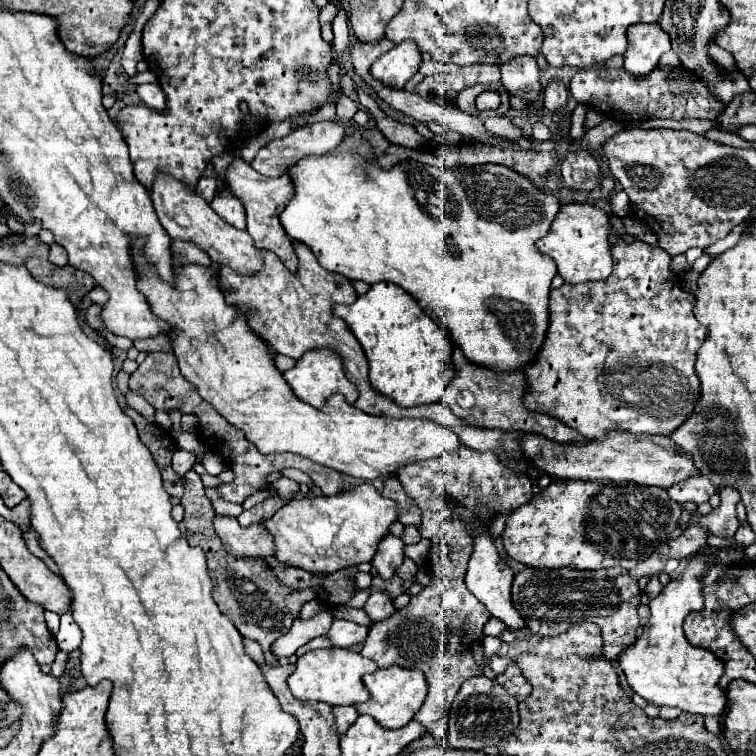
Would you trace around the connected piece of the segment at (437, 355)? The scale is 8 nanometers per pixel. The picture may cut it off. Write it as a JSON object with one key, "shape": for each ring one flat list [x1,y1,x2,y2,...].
{"shape":[[378,282,370,286,366,294,358,296,354,304,348,306,338,304,334,308,334,314,348,324,352,334,362,344,370,366,370,382,380,394,392,398,400,406,420,406,420,404,432,404,442,400,446,384,450,384,452,376,456,374,456,370,452,370,454,346,450,340,446,340,442,328,422,312,422,308,412,296,408,296,408,292,404,292,400,286,392,282]]}

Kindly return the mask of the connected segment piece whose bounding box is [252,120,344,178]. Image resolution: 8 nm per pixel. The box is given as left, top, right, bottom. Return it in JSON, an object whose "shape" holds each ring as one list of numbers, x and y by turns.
{"shape":[[336,120,334,122,318,122,318,124,304,126,304,128,296,128,288,136,284,136,280,140,274,140,268,146,260,148,260,152,256,154,256,158,252,162,252,168,256,172,264,174,264,176,278,178,278,176,286,174,290,166,298,164,306,156,322,156,322,154,332,152,342,142,342,138,344,138,344,124,340,124]]}

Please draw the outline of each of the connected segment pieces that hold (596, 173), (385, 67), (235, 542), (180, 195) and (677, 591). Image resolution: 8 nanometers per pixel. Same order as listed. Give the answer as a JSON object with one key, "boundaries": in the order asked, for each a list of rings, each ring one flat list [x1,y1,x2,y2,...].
{"boundaries":[[[568,154,560,166,562,178,568,188,580,192,592,192,600,186,600,168,592,154]],[[412,40,396,44,390,52,380,56,372,64,372,76,378,78,384,84,390,84,394,88,404,88,406,80,410,80,422,64,420,50]],[[214,516,214,530,222,540,224,548,232,556,254,556,254,558,268,558,274,554,272,536,262,526,248,526,242,528,236,518,232,516]],[[158,174,150,196,152,196,156,216,172,240,190,240,202,252,206,252,214,264,228,266,236,274,252,276,252,274,260,272,262,250,254,246,252,236,248,236,246,230,238,230,238,228,232,228,230,224,226,224,220,216,216,216,216,212,210,208,210,204,204,198,198,198,196,192,186,188,186,184,182,184,180,180,174,180,168,174]],[[702,552,696,554,686,570,670,580,662,592,650,600,650,618,642,634,632,646,622,650,616,660,620,662,630,688,650,704,674,706,700,716,722,716,726,710,726,696,718,686,718,680,724,674,724,664,720,664,720,660,710,650,692,646,682,632,684,618,690,612,704,608,704,586,700,578,708,574,708,562,710,556]]]}

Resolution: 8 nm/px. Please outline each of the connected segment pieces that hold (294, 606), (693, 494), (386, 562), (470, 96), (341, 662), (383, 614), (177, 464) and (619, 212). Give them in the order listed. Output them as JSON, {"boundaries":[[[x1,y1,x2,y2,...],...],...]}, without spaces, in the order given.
{"boundaries":[[[312,588,296,591,292,595,288,595,286,597,286,605,292,617,294,619,298,618,302,606,306,602,310,602,310,600,314,599,315,597,316,593]],[[696,476,696,480,686,480,684,484,676,484,668,490,670,498,676,500,678,504,708,502,714,492,716,492,716,486,706,476]],[[386,534,378,544,378,552,372,560,372,566,384,580,388,580,394,576,402,560,404,560,404,542,392,534]],[[476,84,472,88,466,88,464,92,460,92,460,96,456,98,456,106,468,114,474,114,474,100,480,92,488,90,488,86,482,86,482,84]],[[344,648,312,650,298,658,296,670,288,678,288,686,290,692,300,700,318,700,318,702,328,702,330,706,356,706,370,698,370,692,366,690,362,676,376,670,378,666,374,660,368,660]],[[372,592,364,610,368,612,368,616,372,620,386,620,396,612,396,608,392,604,392,598,386,592]],[[178,450,178,452,174,454,174,458,172,458,172,468,176,470,178,476,182,476,186,470,192,470,194,462,196,462,196,456,194,456,192,452]],[[616,190,614,194,610,194,608,206,610,206,610,210,612,210,614,216,624,218,624,216,630,214,630,208,628,208,628,196,626,196,624,190]]]}

